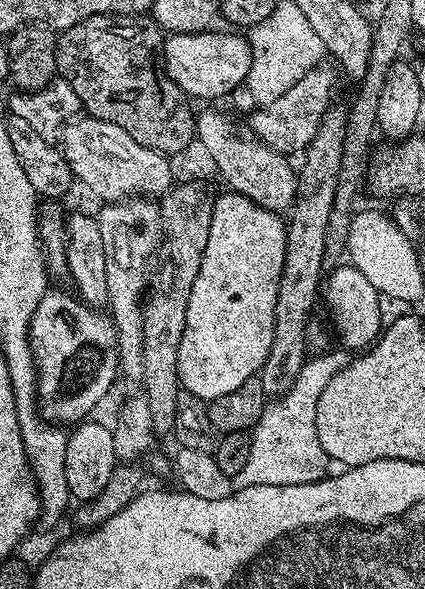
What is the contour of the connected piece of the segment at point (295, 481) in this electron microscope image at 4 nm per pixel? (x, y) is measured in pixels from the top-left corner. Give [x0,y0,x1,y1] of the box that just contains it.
[232,347,353,490]

